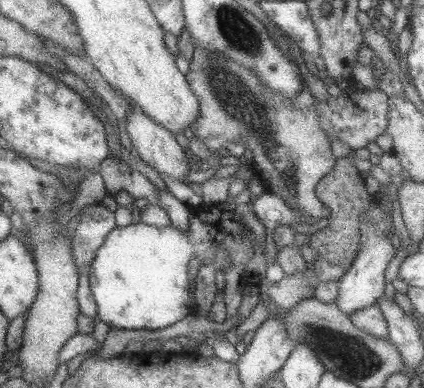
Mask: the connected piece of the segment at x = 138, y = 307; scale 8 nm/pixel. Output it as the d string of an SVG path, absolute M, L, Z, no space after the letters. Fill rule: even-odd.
M225 204L200 205L190 207L189 211L186 232L172 226L172 223L156 227L143 224L141 221L136 224L130 223L128 226L116 225L108 231L102 244L94 251L94 258L90 261L88 271L89 286L96 304L97 321L105 323L108 327L125 330L147 329L151 332L168 326L175 327L178 320L193 312L192 290L195 268L213 263L218 248L223 248L230 260L221 268L222 275L235 266L246 266L254 250L253 244L244 237L244 230L247 230L248 226L240 213ZM193 256L197 258L195 263L192 261Z

